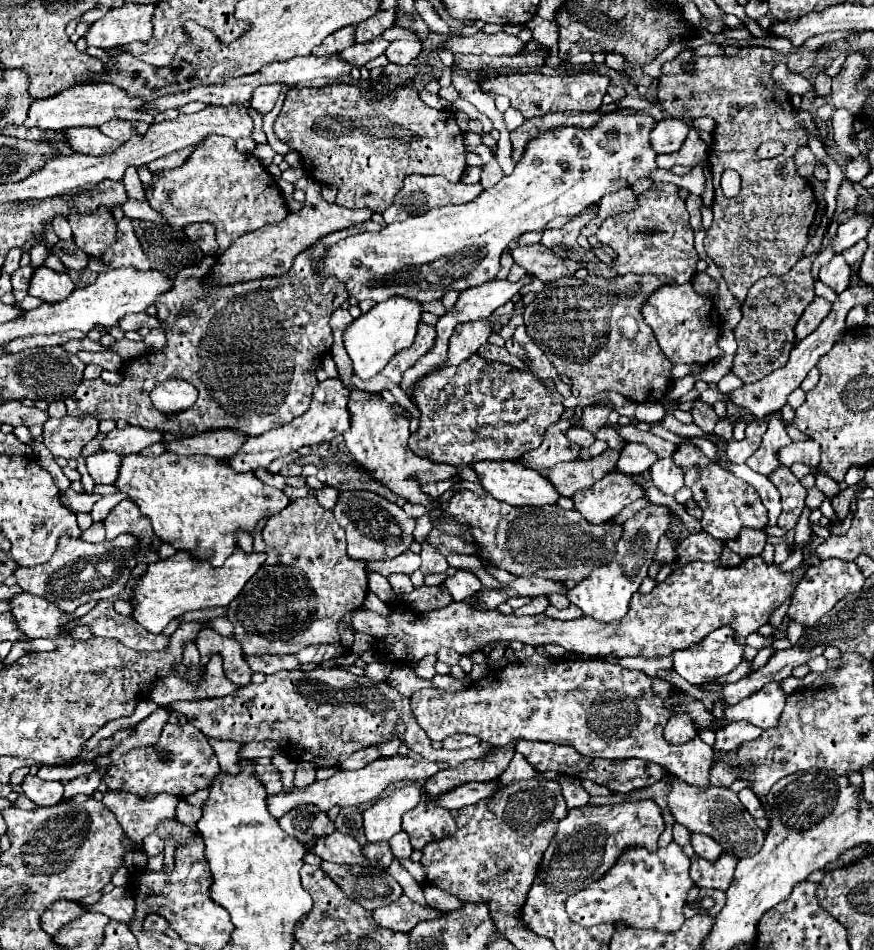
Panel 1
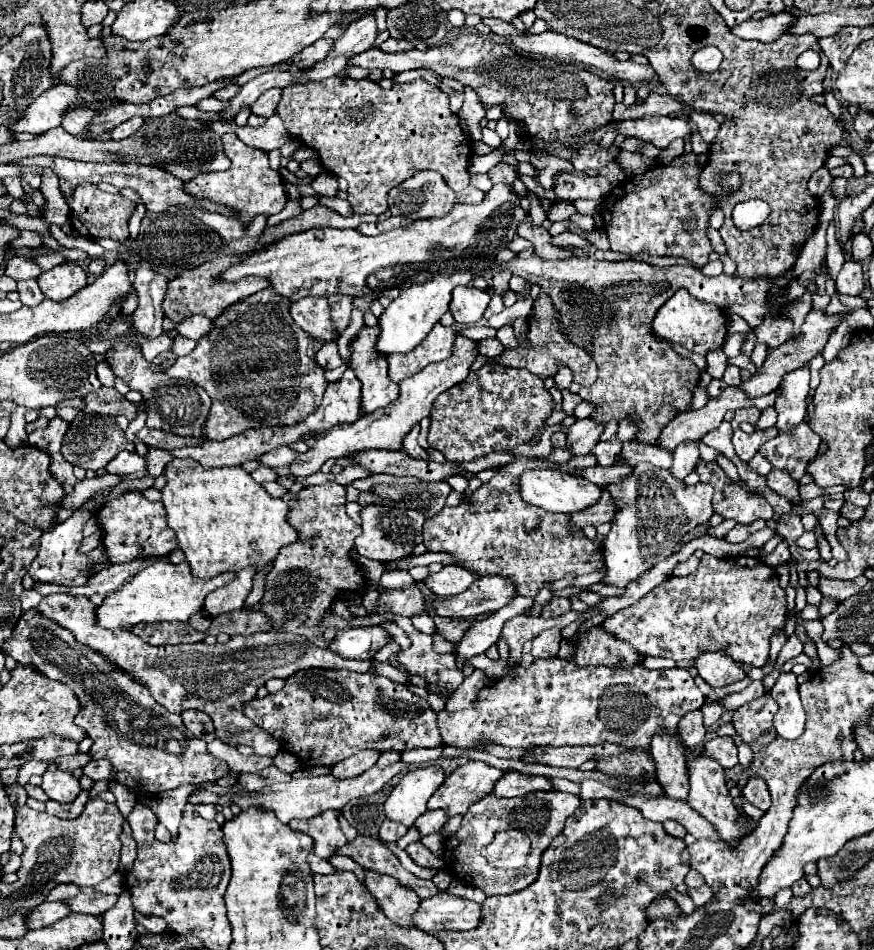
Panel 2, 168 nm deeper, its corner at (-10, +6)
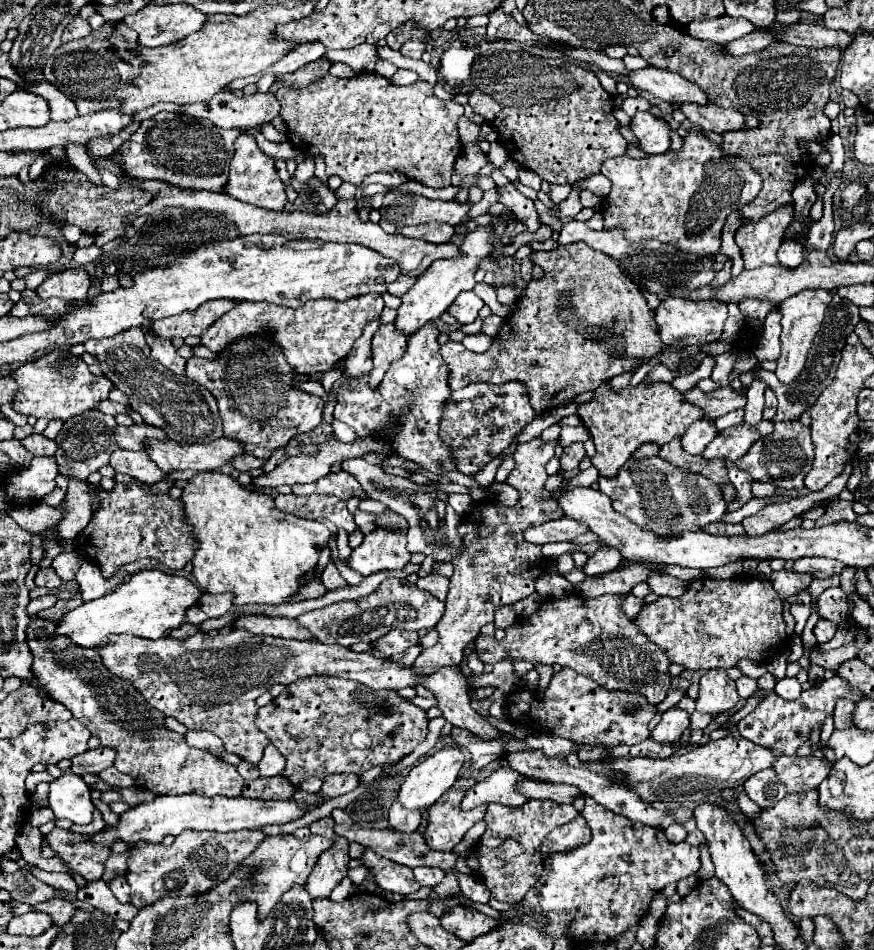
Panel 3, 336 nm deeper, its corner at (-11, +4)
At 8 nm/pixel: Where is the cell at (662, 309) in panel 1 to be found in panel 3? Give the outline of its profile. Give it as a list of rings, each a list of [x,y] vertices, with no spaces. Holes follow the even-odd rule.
[[[666,297],[660,307],[656,309],[656,325],[658,333],[662,337],[662,343],[666,347],[674,345],[676,341],[682,341],[684,345],[696,345],[702,347],[706,343],[714,343],[720,339],[724,321],[728,319],[728,309],[726,305],[718,301],[692,301],[684,297]]]

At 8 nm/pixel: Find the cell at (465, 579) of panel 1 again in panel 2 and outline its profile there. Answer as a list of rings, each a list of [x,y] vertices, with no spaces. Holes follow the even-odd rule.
[[[447,565],[437,573],[431,573],[427,579],[423,579],[423,583],[439,597],[451,597],[457,595],[461,591],[465,591],[473,581],[477,579],[477,575],[457,567],[457,565]]]

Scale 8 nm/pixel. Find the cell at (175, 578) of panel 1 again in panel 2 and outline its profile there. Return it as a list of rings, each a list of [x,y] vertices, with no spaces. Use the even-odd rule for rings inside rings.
[[[155,561],[131,577],[119,591],[105,597],[95,609],[95,623],[103,629],[125,629],[131,631],[139,623],[161,623],[161,621],[187,621],[193,613],[203,607],[205,597],[227,585],[235,575],[217,575],[213,579],[197,579],[191,575],[187,561],[173,565],[167,561]]]

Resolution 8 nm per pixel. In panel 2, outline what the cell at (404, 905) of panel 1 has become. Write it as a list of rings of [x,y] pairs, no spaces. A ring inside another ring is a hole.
[[[439,893],[421,901],[413,921],[425,933],[435,931],[467,931],[477,927],[481,919],[481,905],[455,897],[451,893]]]

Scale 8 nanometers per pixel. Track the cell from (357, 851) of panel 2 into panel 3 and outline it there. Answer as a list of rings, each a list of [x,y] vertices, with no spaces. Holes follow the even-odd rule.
[[[364,849],[360,863],[372,871],[374,881],[392,893],[402,893],[402,895],[410,895],[416,893],[422,885],[418,885],[418,881],[412,875],[412,869],[406,865],[398,865],[386,857],[378,857],[372,849]]]

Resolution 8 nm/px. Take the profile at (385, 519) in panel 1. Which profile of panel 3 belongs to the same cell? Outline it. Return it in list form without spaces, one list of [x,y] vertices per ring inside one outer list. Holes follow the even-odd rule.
[[[376,527],[364,535],[360,547],[350,555],[350,567],[364,577],[382,569],[404,569],[412,553],[406,549],[406,531]]]

